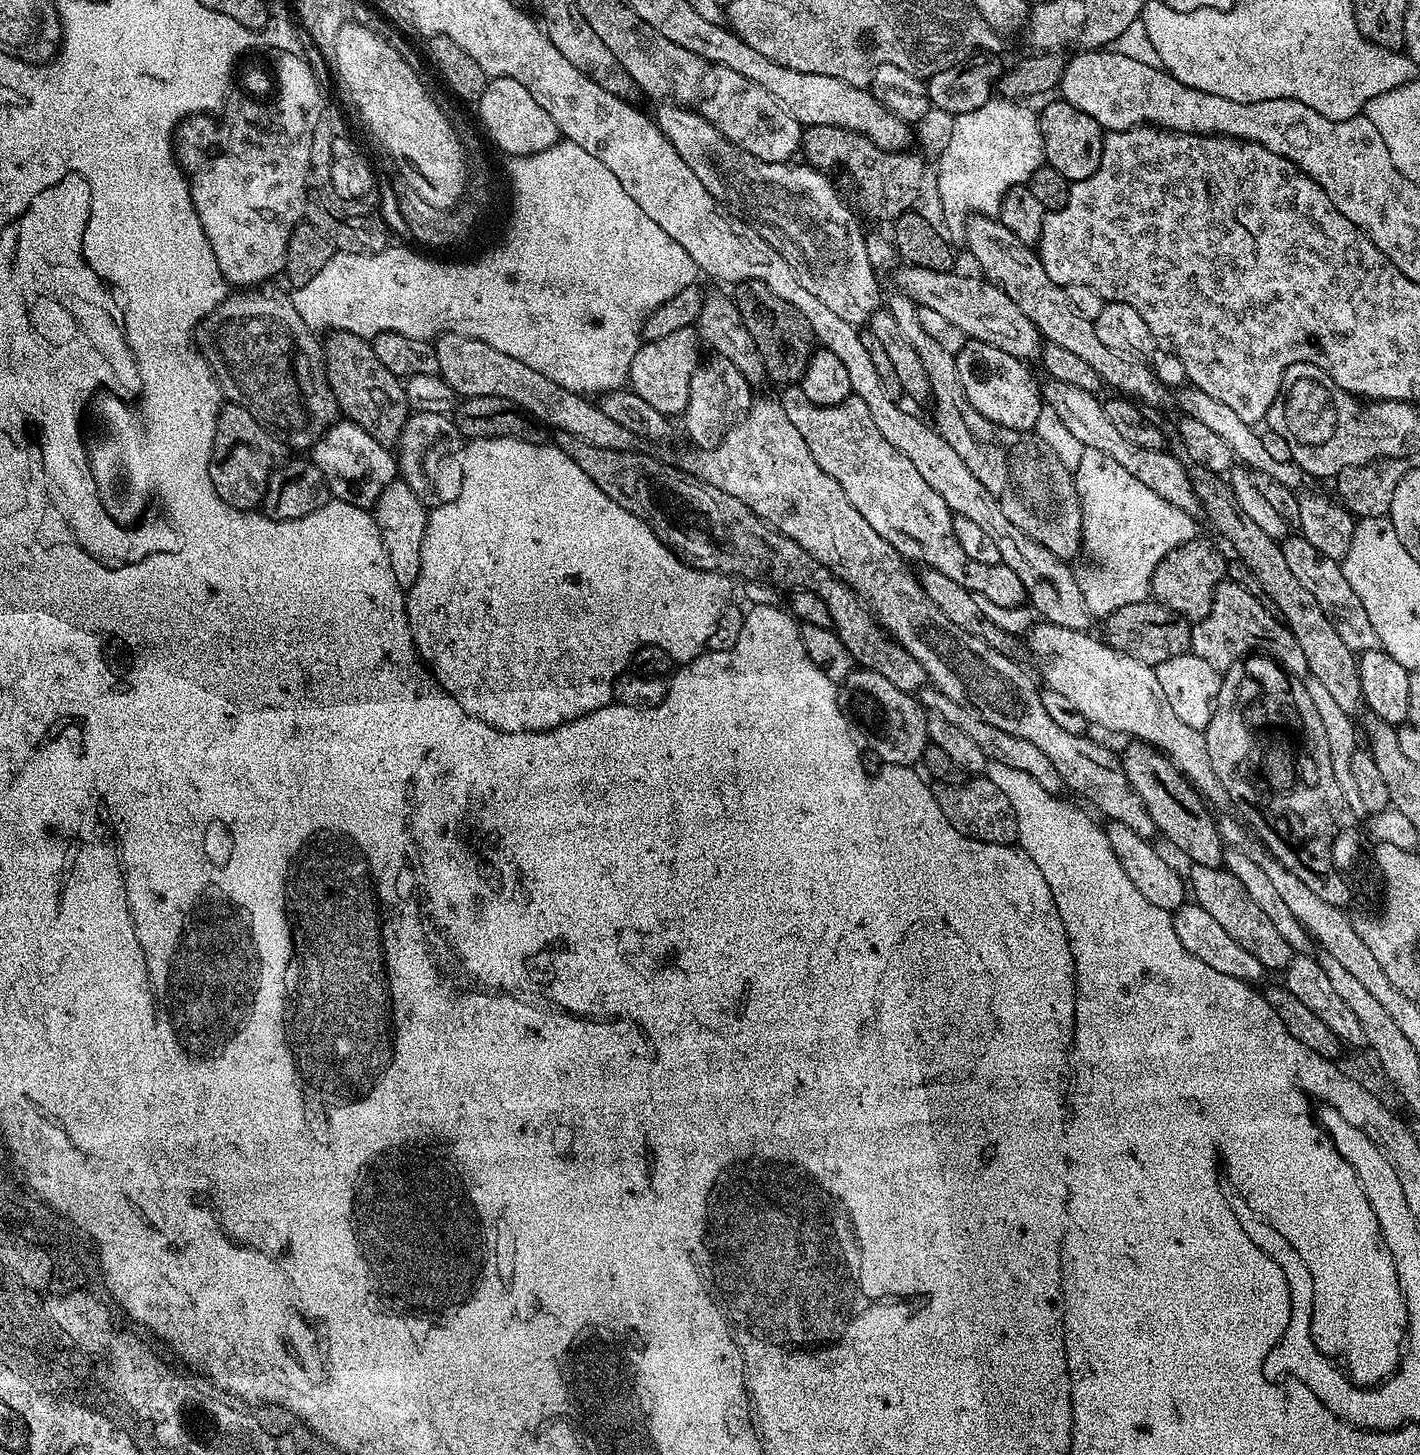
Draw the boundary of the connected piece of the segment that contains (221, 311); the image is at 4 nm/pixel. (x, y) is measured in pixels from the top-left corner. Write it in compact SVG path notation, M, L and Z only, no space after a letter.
M264 290L232 294L227 300L219 301L209 311L208 317L200 321L194 340L204 355L204 361L219 380L225 401L245 407L265 430L272 432L289 449L308 450L336 423L341 415L340 407L328 385L327 368L320 373L320 351L317 351L299 316L289 307L289 297L280 292L260 291Z

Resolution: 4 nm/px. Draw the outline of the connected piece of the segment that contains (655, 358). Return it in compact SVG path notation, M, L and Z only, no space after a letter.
M695 327L674 330L674 334L667 338L641 343L628 371L631 391L637 392L644 401L650 402L650 406L654 406L654 410L658 410L663 416L679 417L690 398L690 378L694 378L694 370L702 363L700 348L702 349L702 341Z

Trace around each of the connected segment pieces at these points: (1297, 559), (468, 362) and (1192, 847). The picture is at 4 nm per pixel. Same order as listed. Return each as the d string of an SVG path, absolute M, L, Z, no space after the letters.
M1299 534L1289 535L1282 547L1286 554L1286 566L1290 566L1298 582L1302 582L1302 586L1314 594L1330 622L1334 622L1334 630L1338 630L1342 642L1346 642L1346 646L1350 646L1350 650L1357 654L1377 647L1380 642L1378 634L1374 634L1374 625L1366 614L1366 606L1362 606L1362 598L1350 590L1350 582L1346 582L1341 561L1326 558L1326 554L1314 550L1314 546L1310 546L1310 542L1306 542L1306 538Z
M446 332L437 336L435 341L438 354L439 375L456 389L457 397L497 396L514 402L533 420L556 432L574 434L594 446L610 450L629 451L633 447L634 435L626 426L618 426L614 418L602 414L599 403L593 402L587 395L574 390L564 389L545 375L530 369L523 362L494 350L492 346L469 336L460 336L457 332Z
M1137 739L1125 744L1128 745L1122 751L1122 759L1126 776L1130 778L1130 786L1138 798L1142 798L1157 833L1161 837L1164 835L1188 862L1198 866L1221 867L1226 845L1216 828L1217 817L1212 816L1213 809L1204 797L1159 748Z

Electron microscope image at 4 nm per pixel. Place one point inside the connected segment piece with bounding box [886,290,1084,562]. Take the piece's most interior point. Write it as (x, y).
(1037, 493)

